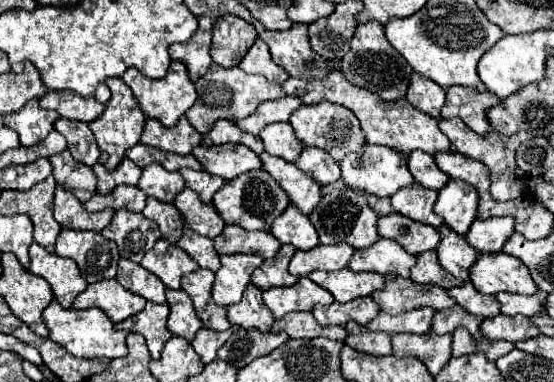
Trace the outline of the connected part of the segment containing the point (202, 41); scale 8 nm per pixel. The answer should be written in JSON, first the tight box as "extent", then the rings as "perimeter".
{"extent":[169,17,213,83],"perimeter":[[[199,17],[199,27],[193,33],[193,37],[185,43],[173,43],[169,47],[169,55],[173,61],[181,61],[187,67],[189,79],[195,83],[199,77],[207,73],[211,67],[211,27],[213,19],[211,17]]]}

